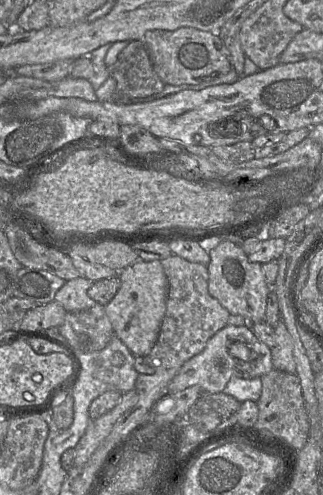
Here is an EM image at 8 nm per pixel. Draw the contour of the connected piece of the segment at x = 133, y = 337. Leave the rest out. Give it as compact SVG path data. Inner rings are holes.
M138 260L118 272L120 288L114 298L104 306L114 334L135 357L150 353L157 342L162 320L166 313L168 279L160 260Z

